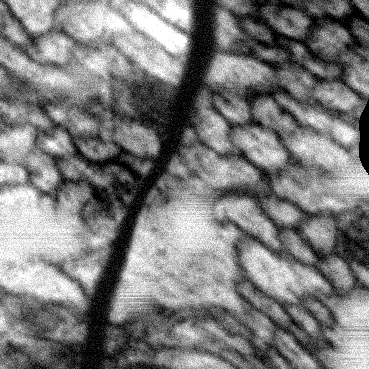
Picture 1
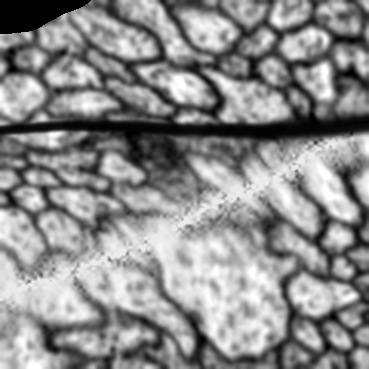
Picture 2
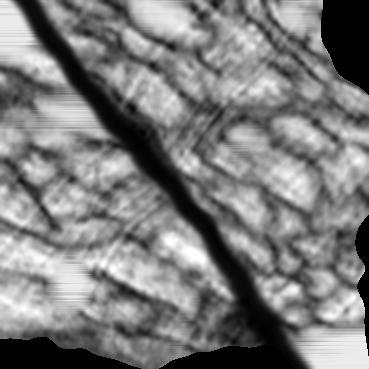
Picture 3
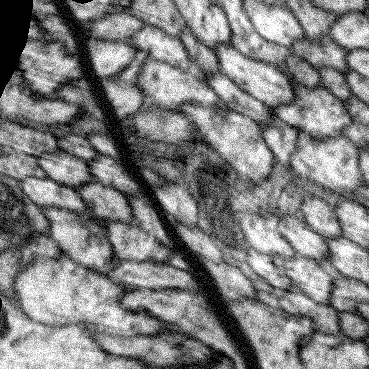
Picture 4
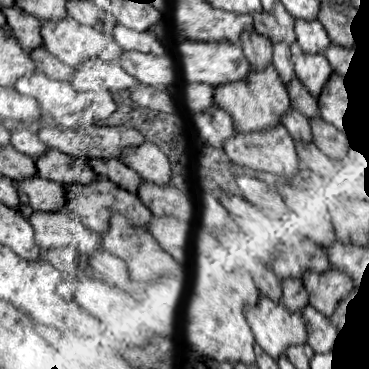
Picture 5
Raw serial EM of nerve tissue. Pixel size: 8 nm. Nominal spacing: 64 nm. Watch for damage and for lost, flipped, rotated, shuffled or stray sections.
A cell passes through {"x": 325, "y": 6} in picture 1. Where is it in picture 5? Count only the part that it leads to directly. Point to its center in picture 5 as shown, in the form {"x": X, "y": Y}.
{"x": 344, "y": 61}

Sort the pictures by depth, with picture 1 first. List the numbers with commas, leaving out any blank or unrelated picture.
1, 2, 3, 4, 5

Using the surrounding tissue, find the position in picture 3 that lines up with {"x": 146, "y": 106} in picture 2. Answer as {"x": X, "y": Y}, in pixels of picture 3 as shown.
{"x": 119, "y": 42}

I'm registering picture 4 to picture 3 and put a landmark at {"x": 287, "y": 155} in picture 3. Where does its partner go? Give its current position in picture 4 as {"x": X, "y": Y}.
{"x": 338, "y": 233}

